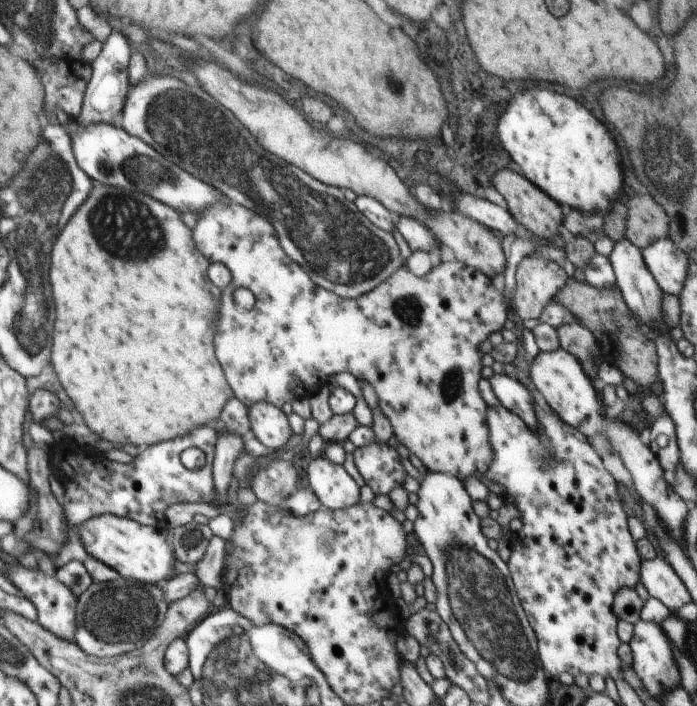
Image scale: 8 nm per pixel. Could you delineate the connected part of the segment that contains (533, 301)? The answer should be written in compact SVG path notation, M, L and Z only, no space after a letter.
M534 254L520 262L516 290L511 306L527 324L537 323L544 307L552 301L569 279L558 263Z

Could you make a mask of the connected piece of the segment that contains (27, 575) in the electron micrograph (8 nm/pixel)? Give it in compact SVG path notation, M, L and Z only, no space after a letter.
M5 563L9 581L24 594L28 600L34 603L37 610L37 622L46 630L53 632L58 638L74 642L77 622L75 610L77 609L77 596L62 584L55 576L50 576L40 569L29 569L21 564Z

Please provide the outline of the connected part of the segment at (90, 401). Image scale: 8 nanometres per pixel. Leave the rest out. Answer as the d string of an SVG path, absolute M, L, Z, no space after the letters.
M95 181L94 190L90 192L88 200L78 208L72 220L65 224L54 244L50 284L56 304L56 324L53 328L50 369L56 372L62 383L63 396L70 397L74 402L76 410L82 415L88 428L113 447L132 444L142 452L149 446L186 436L198 427L216 425L224 404L235 396L216 358L214 346L221 307L221 291L208 277L208 266L211 264L209 258L198 250L193 239L193 230L184 224L180 216L178 211L146 193L111 187Z

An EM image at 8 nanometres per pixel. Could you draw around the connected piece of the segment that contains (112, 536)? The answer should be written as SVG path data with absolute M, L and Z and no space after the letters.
M108 513L88 516L75 528L86 552L116 570L120 577L158 586L172 578L176 558L171 541L167 538L168 531L159 531L156 527L140 524L131 518Z

